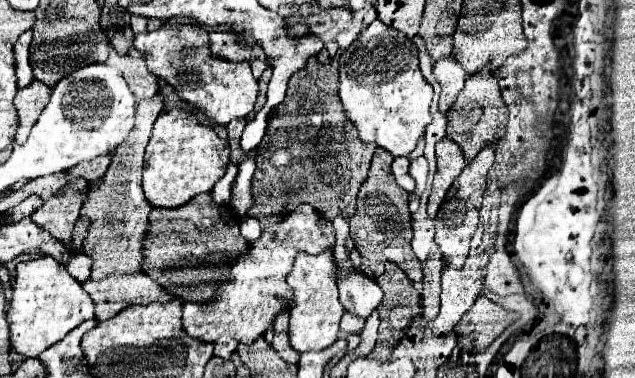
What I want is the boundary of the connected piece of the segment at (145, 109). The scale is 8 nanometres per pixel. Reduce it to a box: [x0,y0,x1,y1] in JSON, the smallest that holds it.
[81,94,173,320]

